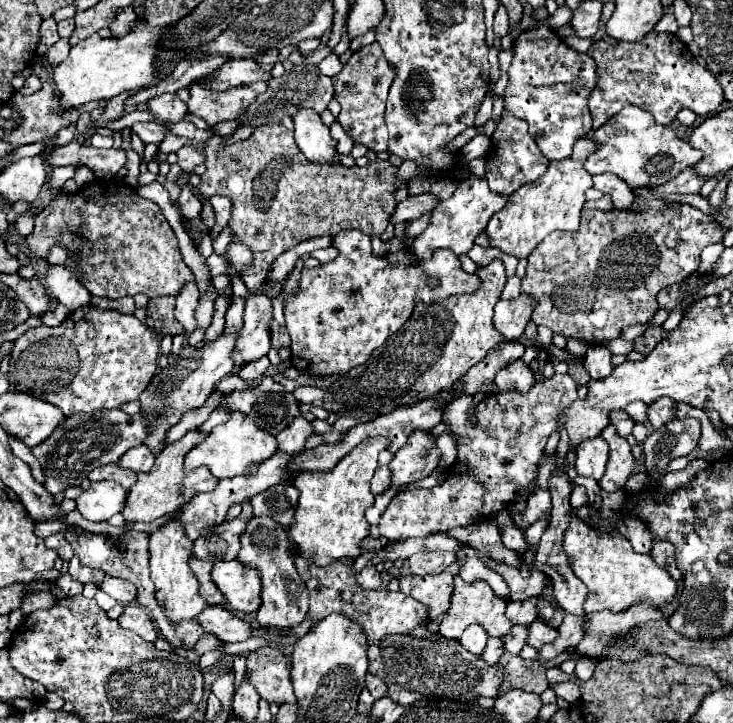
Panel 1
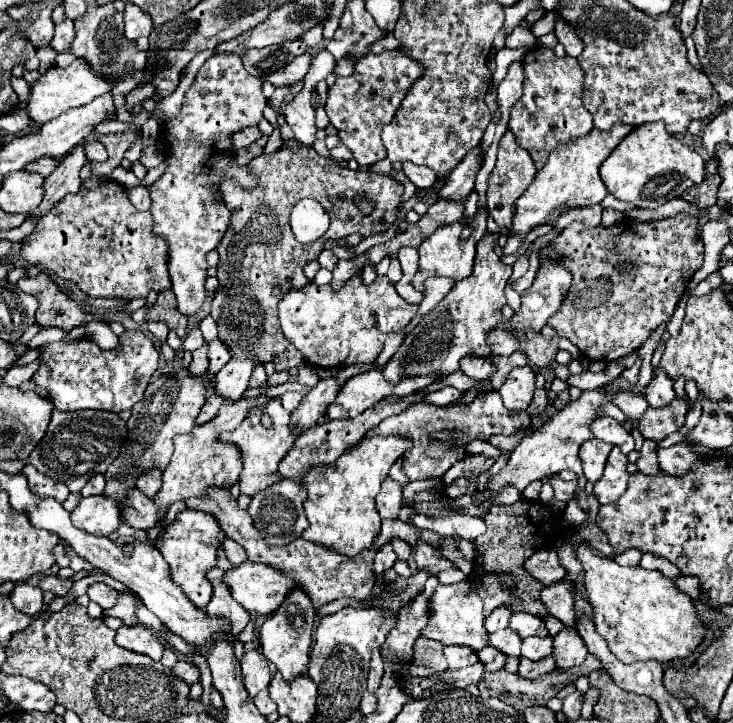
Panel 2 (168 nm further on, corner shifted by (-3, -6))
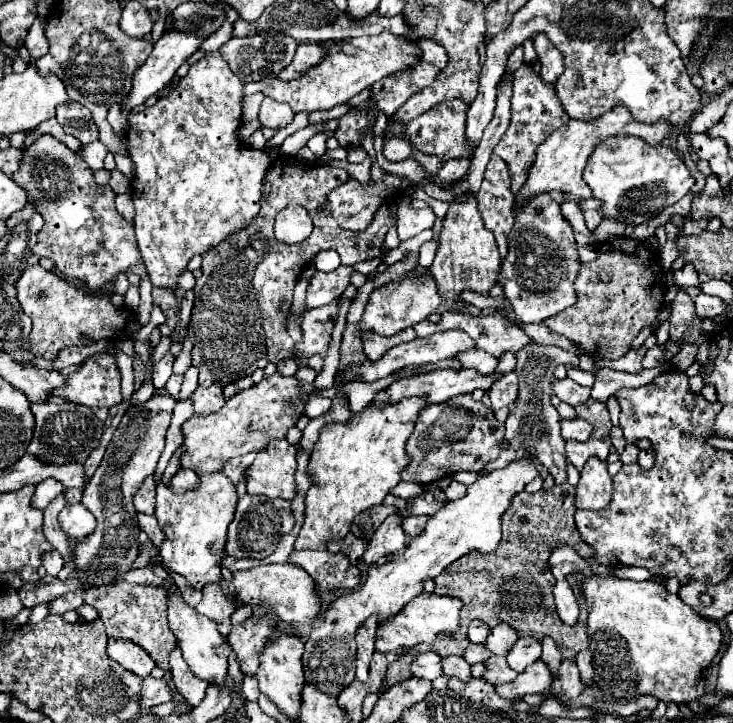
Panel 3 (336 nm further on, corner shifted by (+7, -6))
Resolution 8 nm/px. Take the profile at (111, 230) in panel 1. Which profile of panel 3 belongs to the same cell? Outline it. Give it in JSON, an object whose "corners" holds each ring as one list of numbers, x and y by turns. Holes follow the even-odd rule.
{"corners":[[37,136,31,146,25,146,25,156,21,156,21,172,15,172,11,178,27,192,27,200,37,206,37,212,41,212,45,224,39,230,37,244,33,246,33,252,37,256,47,256,55,260,55,270,61,272,65,278,77,278,83,280,89,288,97,290,107,284,111,284,117,274,127,272,129,268,143,276,145,266,141,264,141,254,135,242,135,228,131,222,127,222,121,214,115,210,115,194,109,186,99,186,93,180,93,170,87,166,85,160,81,160,75,152,71,152,63,142,55,140,53,136]]}

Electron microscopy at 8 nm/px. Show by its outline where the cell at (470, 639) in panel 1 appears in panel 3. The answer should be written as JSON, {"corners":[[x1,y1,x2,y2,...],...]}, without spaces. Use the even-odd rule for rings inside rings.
{"corners":[[425,652,425,654,417,654,413,664,411,664,411,676,419,678,419,680,435,680,439,678,441,672,441,656,435,652]]}

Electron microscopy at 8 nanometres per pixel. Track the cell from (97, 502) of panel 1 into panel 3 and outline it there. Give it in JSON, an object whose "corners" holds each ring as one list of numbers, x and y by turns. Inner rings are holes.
{"corners":[[67,504,59,514,59,524,69,538,83,540,95,530,95,516,83,504]]}

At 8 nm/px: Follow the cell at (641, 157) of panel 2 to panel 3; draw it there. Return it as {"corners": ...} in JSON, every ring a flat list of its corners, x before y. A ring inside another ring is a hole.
{"corners":[[639,138,603,140,589,156,583,180,591,188,593,198,603,202,599,210,601,216,615,218,629,226,637,226,659,216,663,208,679,202,695,184,685,162,671,148,649,146]]}

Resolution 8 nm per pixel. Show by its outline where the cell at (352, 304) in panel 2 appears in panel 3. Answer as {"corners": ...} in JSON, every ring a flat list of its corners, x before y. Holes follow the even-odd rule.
{"corners":[[333,300,329,306,307,310,303,316,303,340,295,346,297,356,313,356,321,354,325,356,329,342,331,342,331,330,335,326,339,300]]}

